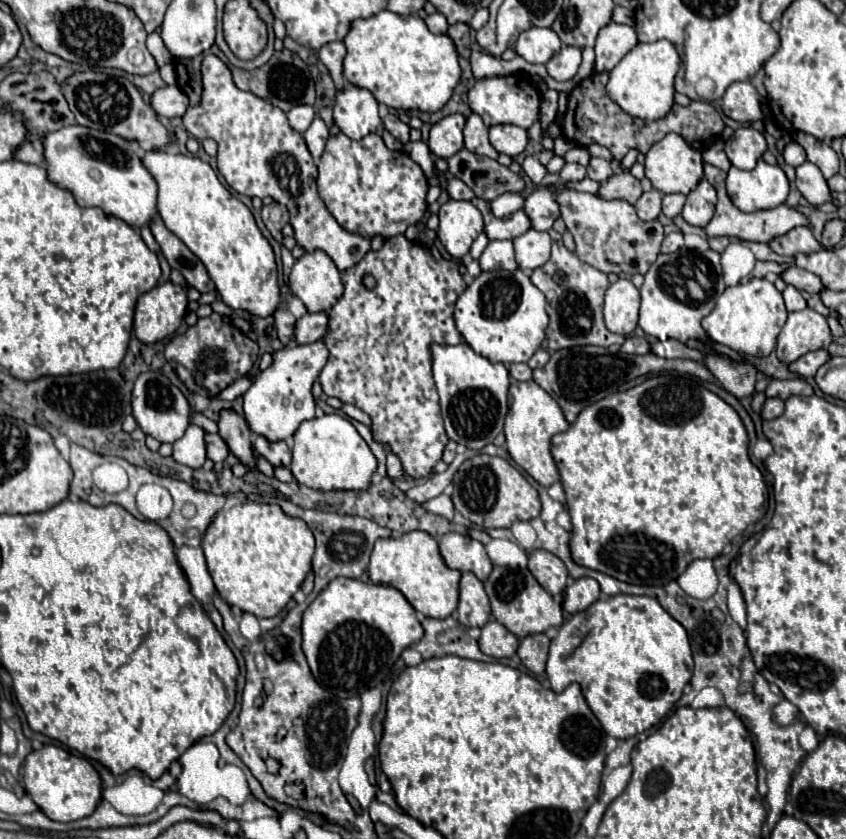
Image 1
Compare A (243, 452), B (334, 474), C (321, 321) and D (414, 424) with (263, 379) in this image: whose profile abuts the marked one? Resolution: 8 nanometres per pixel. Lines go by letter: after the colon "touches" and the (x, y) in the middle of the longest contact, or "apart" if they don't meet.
A: touches (248, 425)
B: touches (299, 425)
C: touches (308, 343)
D: touches (327, 358)

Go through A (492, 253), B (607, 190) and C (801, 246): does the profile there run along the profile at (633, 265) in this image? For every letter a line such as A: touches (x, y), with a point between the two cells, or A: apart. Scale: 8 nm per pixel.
A: apart
B: touches (614, 199)
C: apart

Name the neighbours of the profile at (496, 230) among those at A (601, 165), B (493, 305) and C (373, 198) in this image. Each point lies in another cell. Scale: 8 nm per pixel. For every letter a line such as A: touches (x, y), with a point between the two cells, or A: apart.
A: apart
B: apart
C: apart

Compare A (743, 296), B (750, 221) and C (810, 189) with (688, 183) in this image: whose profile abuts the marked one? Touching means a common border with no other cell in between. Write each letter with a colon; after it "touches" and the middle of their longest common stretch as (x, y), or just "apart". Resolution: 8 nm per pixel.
A: apart
B: touches (703, 171)
C: apart

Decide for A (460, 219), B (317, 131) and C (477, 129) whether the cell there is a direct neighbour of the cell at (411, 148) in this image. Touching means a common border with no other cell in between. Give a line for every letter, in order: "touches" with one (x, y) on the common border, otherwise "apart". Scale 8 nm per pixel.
A: apart
B: apart
C: apart

